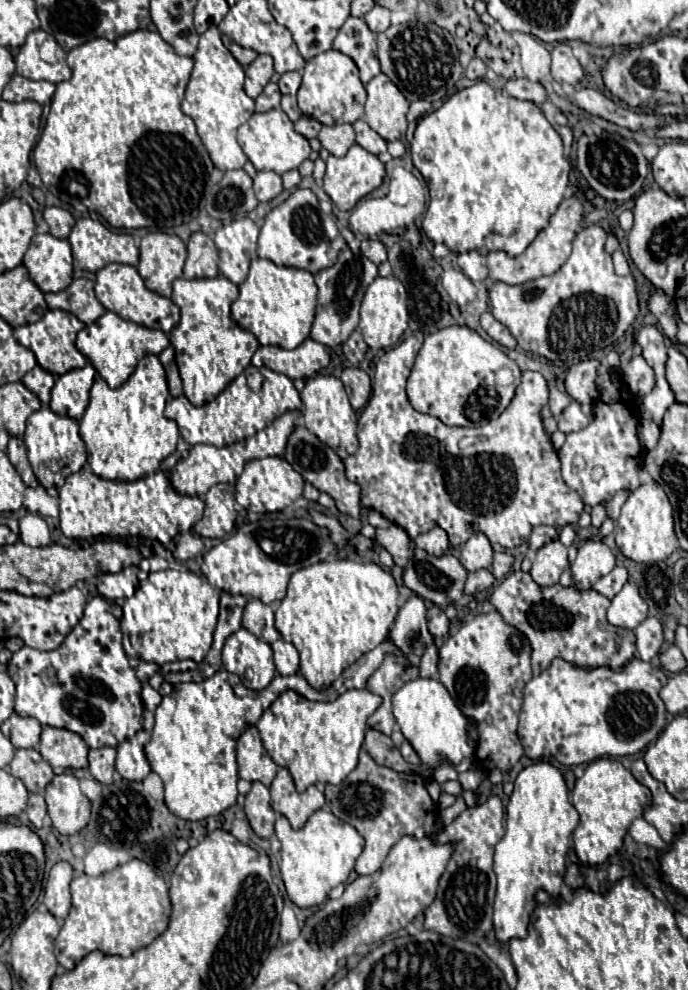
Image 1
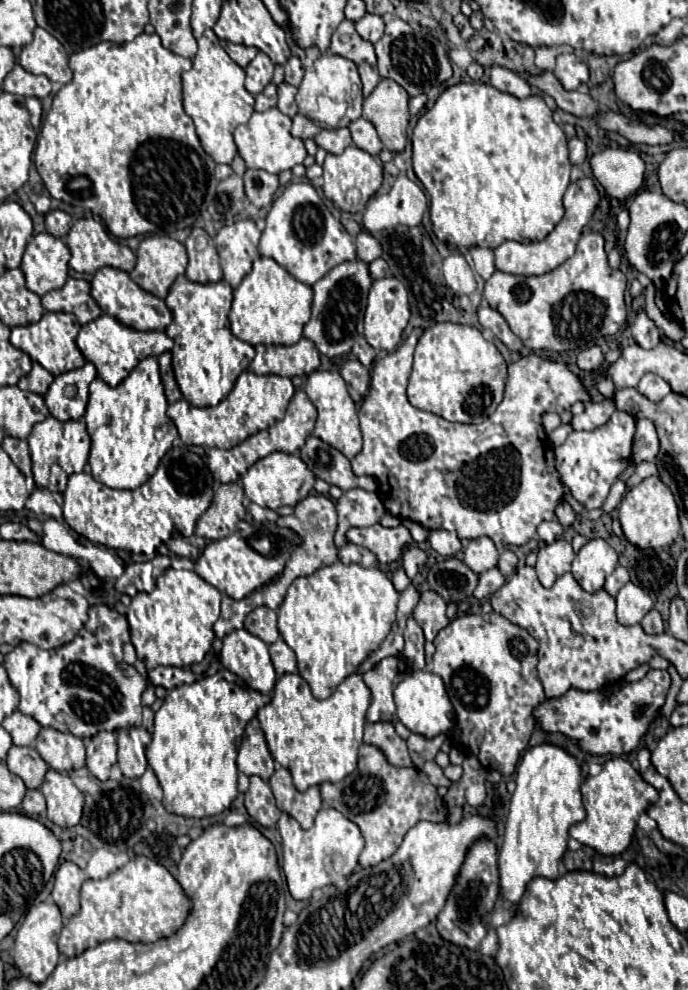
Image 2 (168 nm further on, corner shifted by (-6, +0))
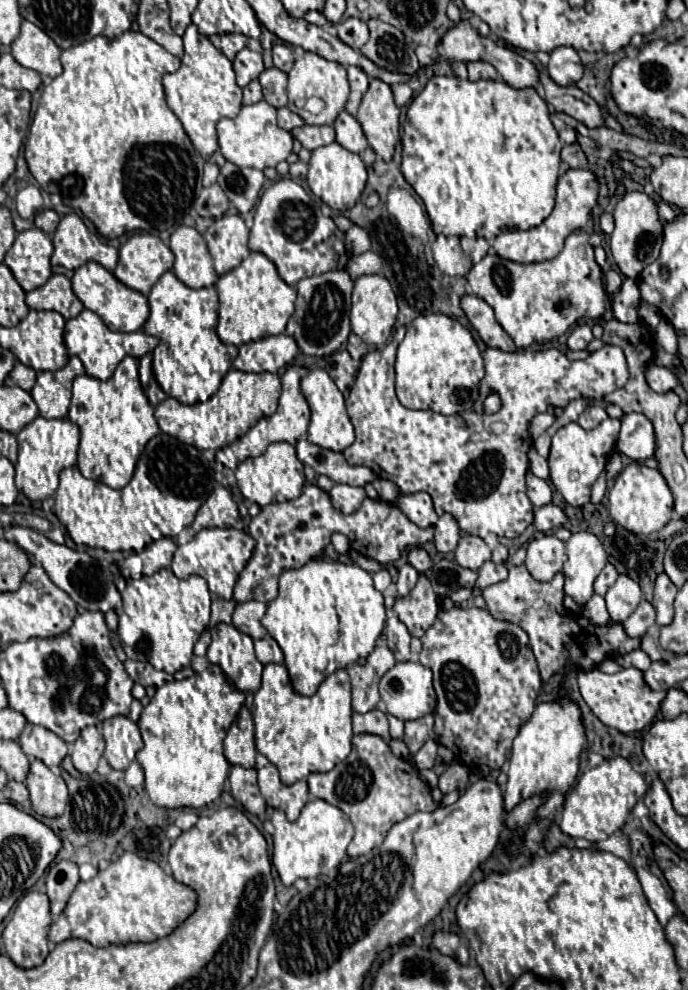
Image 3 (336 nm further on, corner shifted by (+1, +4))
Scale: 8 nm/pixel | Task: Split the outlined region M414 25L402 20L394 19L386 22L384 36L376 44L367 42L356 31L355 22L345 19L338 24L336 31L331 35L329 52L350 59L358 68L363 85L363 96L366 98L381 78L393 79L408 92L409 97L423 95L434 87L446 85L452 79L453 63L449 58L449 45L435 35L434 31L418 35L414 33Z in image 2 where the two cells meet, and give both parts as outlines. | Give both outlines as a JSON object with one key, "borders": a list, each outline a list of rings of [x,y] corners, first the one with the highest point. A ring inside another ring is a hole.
{"borders":[[[[402,18],[388,21],[384,36],[374,44],[380,77],[396,81],[411,98],[423,95],[434,87],[446,85],[446,81],[452,79],[454,67],[449,58],[450,47],[446,41],[435,35],[432,30],[416,37],[412,28],[415,28],[414,25]]],[[[345,19],[338,24],[336,31],[331,35],[329,52],[346,57],[355,63],[363,85],[363,96],[368,97],[381,79],[378,58],[374,44],[358,34],[355,22]]]]}

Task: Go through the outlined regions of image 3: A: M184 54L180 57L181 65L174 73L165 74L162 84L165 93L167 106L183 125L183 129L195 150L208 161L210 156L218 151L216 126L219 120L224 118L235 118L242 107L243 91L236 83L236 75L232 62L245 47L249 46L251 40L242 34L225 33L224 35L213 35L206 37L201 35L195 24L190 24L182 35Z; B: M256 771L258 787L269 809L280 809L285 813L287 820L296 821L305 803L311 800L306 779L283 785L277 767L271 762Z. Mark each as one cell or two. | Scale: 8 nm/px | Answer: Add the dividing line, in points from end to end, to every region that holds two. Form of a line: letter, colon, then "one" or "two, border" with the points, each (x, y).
A: two, border (208, 37), (219, 49), (232, 61)
B: one

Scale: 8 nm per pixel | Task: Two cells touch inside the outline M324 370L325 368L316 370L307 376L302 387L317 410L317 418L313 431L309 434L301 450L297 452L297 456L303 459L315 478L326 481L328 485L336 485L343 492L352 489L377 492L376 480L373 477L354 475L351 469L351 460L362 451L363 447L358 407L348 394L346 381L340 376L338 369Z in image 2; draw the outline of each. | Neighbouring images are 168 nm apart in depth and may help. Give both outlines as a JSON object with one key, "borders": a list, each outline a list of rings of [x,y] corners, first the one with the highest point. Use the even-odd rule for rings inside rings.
{"borders":[[[[325,368],[316,370],[307,376],[302,387],[317,410],[317,418],[311,435],[322,439],[323,443],[328,443],[334,449],[341,451],[346,458],[352,460],[362,451],[363,447],[358,407],[348,394],[346,381],[340,376],[338,369],[335,368],[334,371],[324,370]]],[[[309,434],[297,456],[303,459],[315,478],[326,481],[328,485],[336,485],[343,492],[352,489],[377,492],[376,480],[373,477],[354,475],[351,460],[315,435]]]]}

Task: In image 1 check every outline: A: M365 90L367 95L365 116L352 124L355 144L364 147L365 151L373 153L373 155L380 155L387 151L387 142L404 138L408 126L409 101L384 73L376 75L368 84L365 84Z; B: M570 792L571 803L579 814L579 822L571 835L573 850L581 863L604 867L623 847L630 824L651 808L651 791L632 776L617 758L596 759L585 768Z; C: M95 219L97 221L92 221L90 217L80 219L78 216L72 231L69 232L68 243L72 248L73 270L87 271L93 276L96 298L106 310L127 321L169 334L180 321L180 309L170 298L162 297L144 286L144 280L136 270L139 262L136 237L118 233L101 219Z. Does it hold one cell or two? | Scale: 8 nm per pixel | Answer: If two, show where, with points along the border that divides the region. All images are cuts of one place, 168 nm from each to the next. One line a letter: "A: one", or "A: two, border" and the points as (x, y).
A: two, border (364, 118), (365, 122), (386, 142)
B: one
C: two, border (135, 268), (128, 264), (112, 262), (103, 266), (93, 276)

